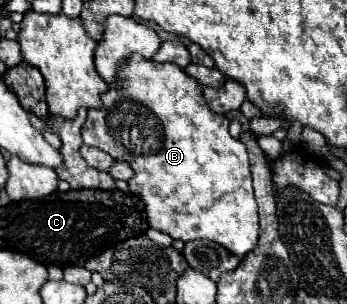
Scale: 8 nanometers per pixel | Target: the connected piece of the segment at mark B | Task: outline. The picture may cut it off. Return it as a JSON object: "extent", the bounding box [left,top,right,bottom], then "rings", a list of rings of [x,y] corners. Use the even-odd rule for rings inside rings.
{"extent":[81,53,259,257],"rings":[[[133,53],[119,63],[117,81],[101,93],[101,101],[101,109],[89,109],[81,129],[83,141],[133,167],[135,177],[129,181],[129,189],[145,201],[149,225],[153,229],[181,241],[209,239],[221,243],[237,257],[243,257],[243,253],[249,253],[257,245],[259,215],[251,187],[247,149],[239,139],[229,135],[227,117],[209,109],[197,81],[177,65],[157,65]]]}

